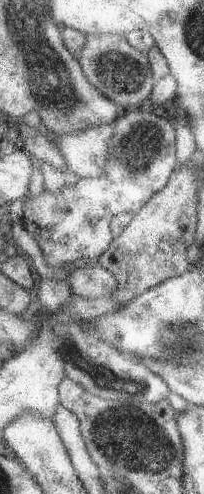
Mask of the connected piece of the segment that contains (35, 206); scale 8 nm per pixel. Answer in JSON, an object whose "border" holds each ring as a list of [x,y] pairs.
{"border":[[[138,108],[128,110],[115,122],[116,136],[110,144],[110,162],[106,176],[84,177],[72,186],[65,186],[60,194],[46,192],[34,198],[26,198],[23,226],[38,241],[48,266],[60,268],[79,258],[101,258],[113,246],[113,220],[124,212],[139,213],[163,188],[168,186],[179,167],[177,125],[161,111],[146,112]]]}

